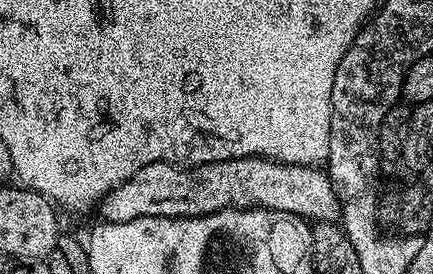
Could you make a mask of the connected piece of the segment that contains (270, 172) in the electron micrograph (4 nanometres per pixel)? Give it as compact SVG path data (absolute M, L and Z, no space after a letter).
M246 156L236 160L222 160L221 162L209 162L208 164L196 164L194 166L180 166L178 164L166 164L165 162L153 162L149 166L141 166L133 178L129 178L121 186L117 186L101 202L103 208L102 219L109 224L117 222L129 222L133 218L142 216L207 216L210 212L219 212L222 208L273 208L278 212L292 212L295 216L302 216L308 222L315 220L335 220L338 221L341 216L341 201L331 185L331 177L322 167L309 164L282 164L279 160L268 160L266 156Z

